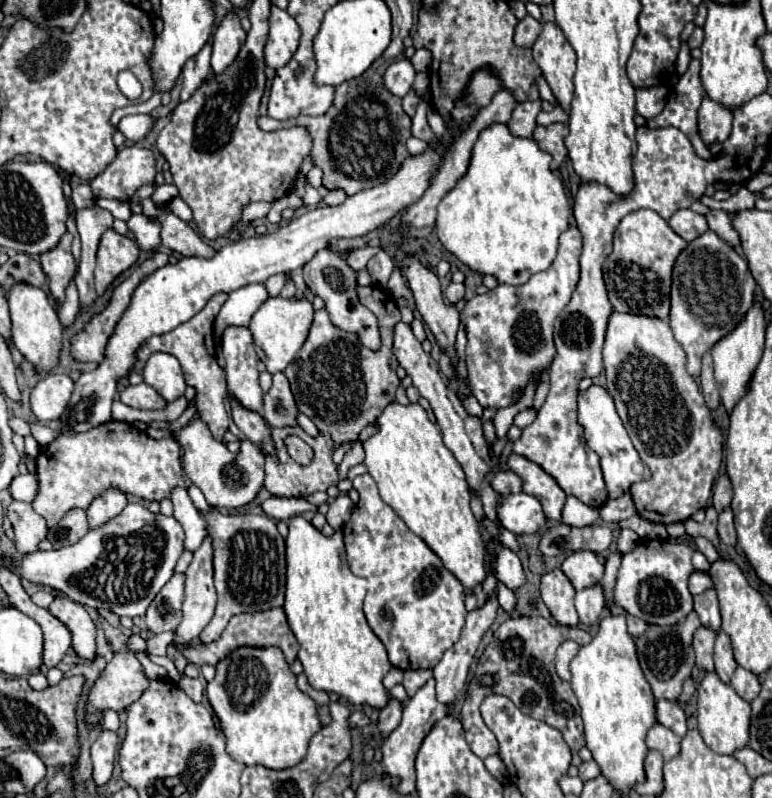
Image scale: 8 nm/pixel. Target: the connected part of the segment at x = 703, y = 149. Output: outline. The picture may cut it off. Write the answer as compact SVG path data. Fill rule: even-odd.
M693 59L687 73L679 77L679 83L675 85L675 89L669 95L669 103L665 105L663 113L657 115L655 119L647 121L649 127L677 127L681 129L693 143L695 151L699 157L703 159L711 159L711 151L707 149L707 145L701 141L699 135L699 127L697 127L697 109L705 97L705 89L701 85L701 61ZM697 133L697 139L695 139Z

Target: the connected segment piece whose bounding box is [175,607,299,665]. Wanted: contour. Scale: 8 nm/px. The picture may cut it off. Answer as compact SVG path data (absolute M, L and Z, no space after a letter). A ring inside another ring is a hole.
M279 607L277 609L269 609L269 611L261 611L261 613L235 615L229 621L229 625L225 627L225 631L221 633L221 637L217 641L211 641L209 645L199 645L199 647L195 647L195 645L175 645L175 647L193 665L203 665L203 663L215 665L219 659L223 659L225 655L229 655L233 649L237 649L241 645L253 645L253 647L277 645L285 653L287 663L293 663L297 659L297 651L299 651L297 639L293 637L293 633L291 633L291 629L287 625L287 617L285 617L283 609L279 609Z

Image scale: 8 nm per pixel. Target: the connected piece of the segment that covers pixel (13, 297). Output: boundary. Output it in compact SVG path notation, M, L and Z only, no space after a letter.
M19 281L9 289L9 311L13 321L13 343L21 355L41 371L55 367L61 351L61 321L49 295L41 287Z

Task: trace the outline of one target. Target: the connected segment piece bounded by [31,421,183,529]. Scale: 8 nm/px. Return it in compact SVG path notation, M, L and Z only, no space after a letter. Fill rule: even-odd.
M109 421L105 425L93 427L85 433L79 433L75 437L69 435L59 435L51 445L43 447L35 459L37 465L37 481L39 481L39 491L35 499L31 501L33 509L47 521L47 527L55 527L59 519L69 511L71 507L83 507L87 509L91 499L101 495L107 487L119 487L125 493L137 495L141 499L149 501L161 501L171 495L171 489L177 485L183 485L181 479L181 453L179 445L175 439L165 437L165 439L151 439L137 427L121 421Z

